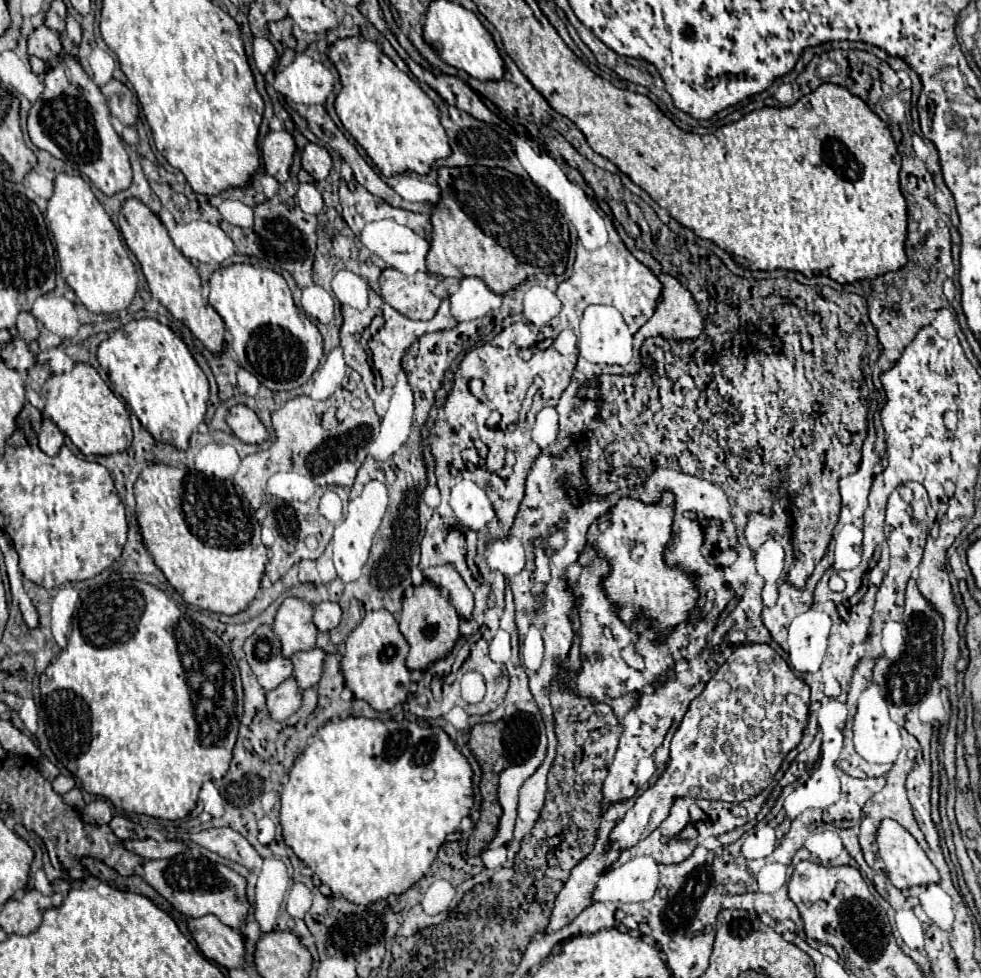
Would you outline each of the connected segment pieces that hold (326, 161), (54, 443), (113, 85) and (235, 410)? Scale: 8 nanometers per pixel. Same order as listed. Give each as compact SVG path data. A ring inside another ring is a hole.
M308 143L302 151L302 169L308 171L316 181L322 181L332 169L332 159L324 147Z
M44 419L38 439L40 439L40 449L46 455L56 455L64 443L64 433L50 419Z
M112 79L106 85L102 85L102 95L108 101L110 113L118 117L122 125L134 125L138 119L138 99L136 95L120 81Z
M246 405L230 407L226 413L226 423L230 425L232 433L244 443L262 443L268 437L262 421Z

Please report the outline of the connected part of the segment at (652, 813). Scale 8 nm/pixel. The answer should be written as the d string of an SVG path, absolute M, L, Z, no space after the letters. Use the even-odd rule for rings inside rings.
M738 645L718 673L708 681L702 695L698 695L678 727L670 743L670 763L654 787L644 791L632 809L626 811L622 821L610 831L606 851L626 851L638 841L646 839L666 817L676 797L692 799L720 799L720 801L746 801L760 795L774 779L786 753L802 739L802 729L808 719L810 689L786 665L786 661L770 645Z

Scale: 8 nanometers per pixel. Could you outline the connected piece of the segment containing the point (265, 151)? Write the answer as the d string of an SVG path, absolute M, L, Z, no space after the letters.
M286 131L278 133L268 133L262 141L262 159L264 159L264 169L268 175L272 175L278 183L288 181L290 165L294 159L294 139Z

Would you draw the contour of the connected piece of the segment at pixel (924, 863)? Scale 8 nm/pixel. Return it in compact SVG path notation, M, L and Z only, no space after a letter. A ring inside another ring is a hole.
M884 819L880 823L880 827L876 831L876 845L878 845L878 857L884 863L884 873L888 875L888 879L892 881L894 887L906 889L906 887L914 887L914 885L928 885L928 883L940 881L936 867L926 857L926 853L920 849L916 839L904 827L900 827L894 819Z

